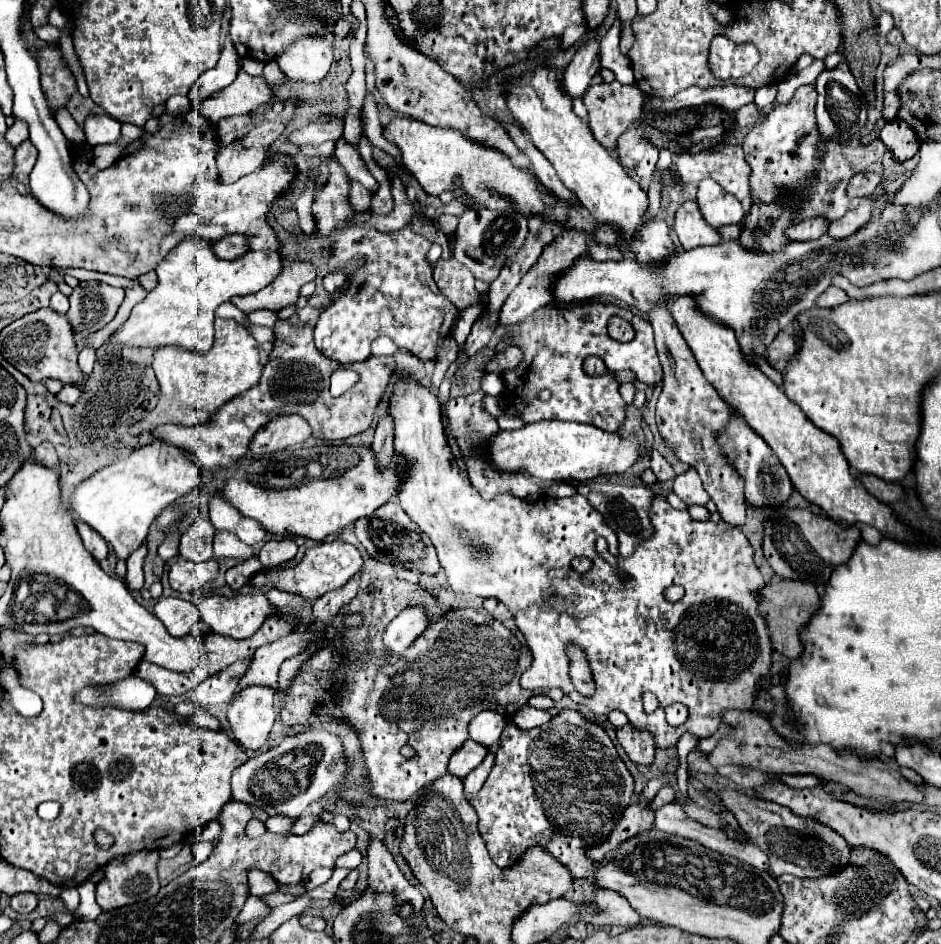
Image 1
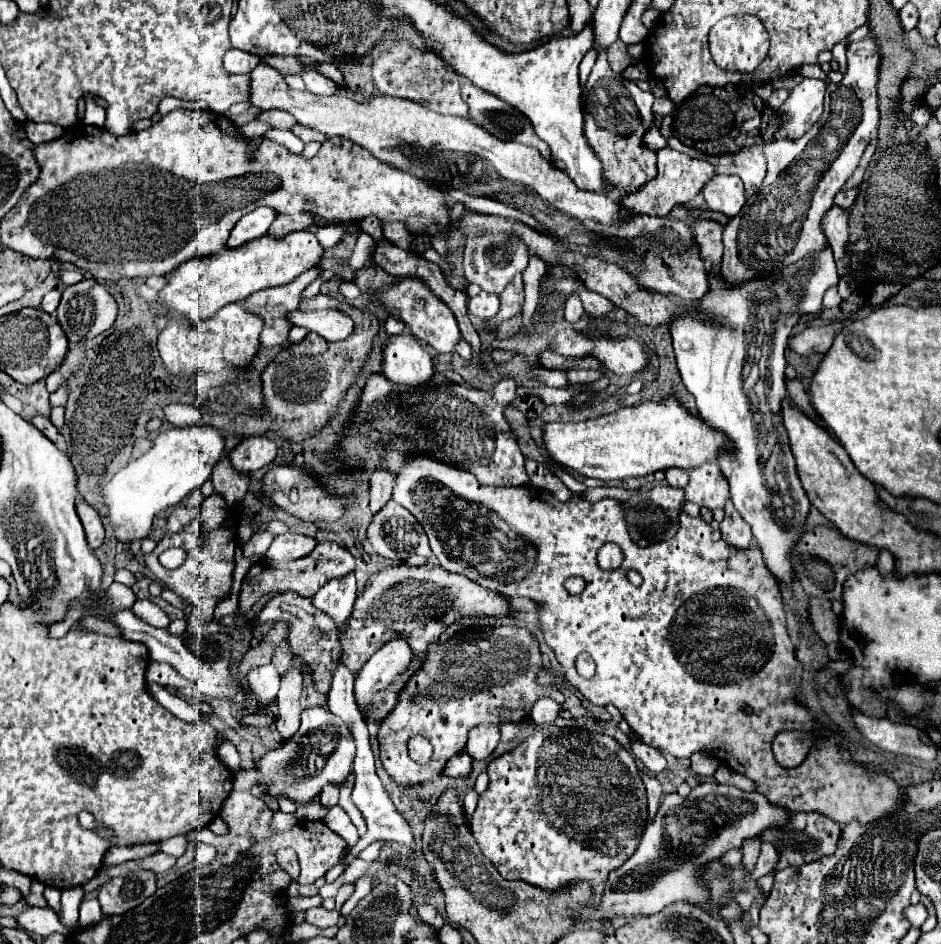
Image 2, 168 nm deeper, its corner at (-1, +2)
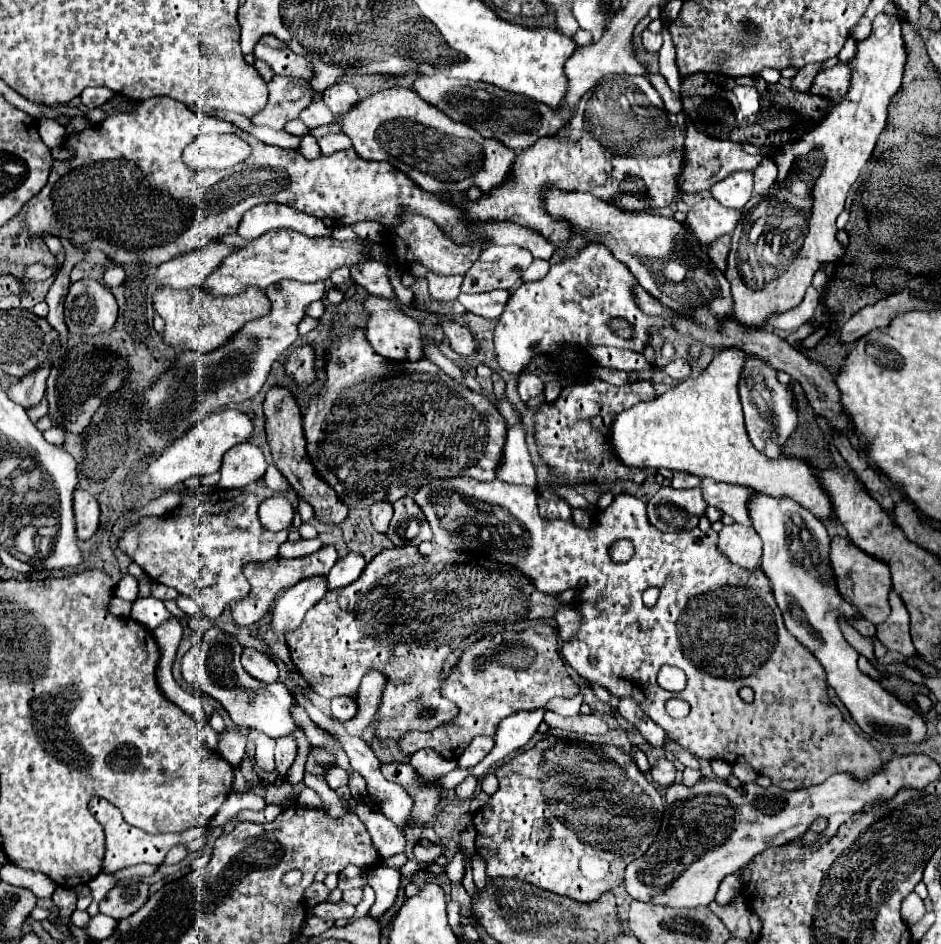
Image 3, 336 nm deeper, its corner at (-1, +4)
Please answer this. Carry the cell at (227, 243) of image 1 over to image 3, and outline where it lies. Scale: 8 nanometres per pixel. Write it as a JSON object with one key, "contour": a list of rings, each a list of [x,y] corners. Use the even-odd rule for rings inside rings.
{"contour":[[[271,202],[247,210],[239,222],[237,234],[245,240],[253,240],[271,228],[291,228],[307,236],[331,236],[331,228],[327,228],[319,218],[301,214],[289,206],[275,206]]]}

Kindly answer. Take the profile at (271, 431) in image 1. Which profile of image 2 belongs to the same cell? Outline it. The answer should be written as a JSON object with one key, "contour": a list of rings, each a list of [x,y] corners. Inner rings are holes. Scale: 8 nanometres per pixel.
{"contour":[[[253,436],[253,438],[243,438],[231,452],[229,452],[229,460],[231,466],[239,472],[239,474],[251,474],[263,466],[267,466],[269,462],[273,462],[277,454],[277,446],[265,438],[265,436]]]}

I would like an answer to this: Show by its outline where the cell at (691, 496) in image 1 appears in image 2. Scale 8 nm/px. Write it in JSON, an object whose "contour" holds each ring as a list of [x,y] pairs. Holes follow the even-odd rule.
{"contour":[[[707,464],[707,468],[695,468],[695,472],[689,472],[685,496],[689,502],[709,510],[725,508],[725,502],[729,500],[729,482],[717,464]]]}

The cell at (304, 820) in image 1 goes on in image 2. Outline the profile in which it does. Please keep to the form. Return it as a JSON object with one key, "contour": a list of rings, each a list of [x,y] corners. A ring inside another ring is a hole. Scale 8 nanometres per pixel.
{"contour":[[[329,784],[329,786],[323,788],[323,792],[321,792],[319,798],[321,798],[321,804],[335,806],[339,802],[339,788],[335,784]]]}

